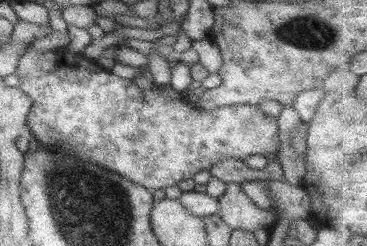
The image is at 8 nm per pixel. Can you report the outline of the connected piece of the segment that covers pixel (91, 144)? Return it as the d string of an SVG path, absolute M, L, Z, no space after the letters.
M32 42L27 45L23 56L19 59L18 65L16 66L16 74L20 78L20 85L16 86L23 94L28 95L32 100L30 111L26 120L26 128L30 131L31 137L38 142L39 147L46 147L46 149L58 149L64 153L68 153L70 156L76 156L80 160L90 160L94 164L100 164L104 168L114 168L116 174L124 176L127 180L130 180L133 184L138 184L148 190L164 189L165 187L177 186L178 182L182 180L192 179L192 176L200 170L210 170L212 164L218 160L226 158L236 158L244 160L244 157L252 154L261 154L264 156L278 152L277 142L278 129L277 119L271 118L266 114L262 113L261 110L256 106L248 105L229 105L221 108L214 108L212 111L200 111L195 107L192 107L187 102L187 97L182 95L179 99L169 100L159 94L156 91L141 90L132 82L132 80L118 78L111 74L110 71L97 66L96 63L90 59L86 59L84 56L73 56L72 54L66 53L62 48L56 50L50 50L40 54L30 48Z

